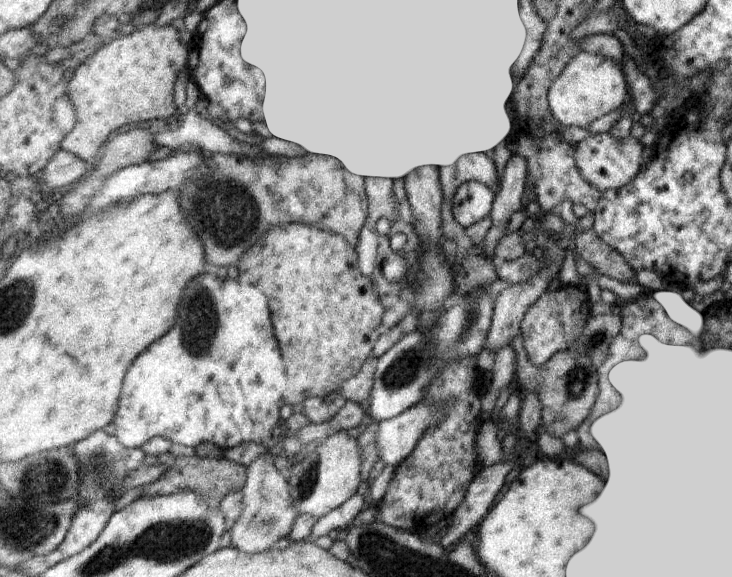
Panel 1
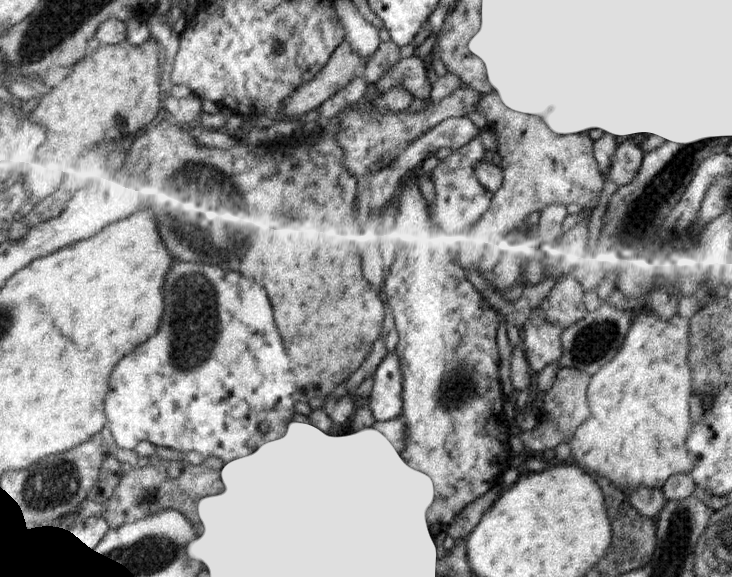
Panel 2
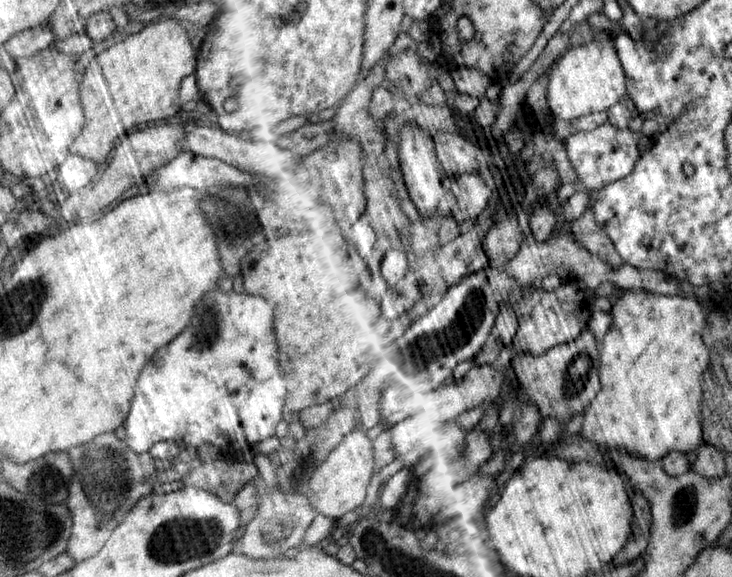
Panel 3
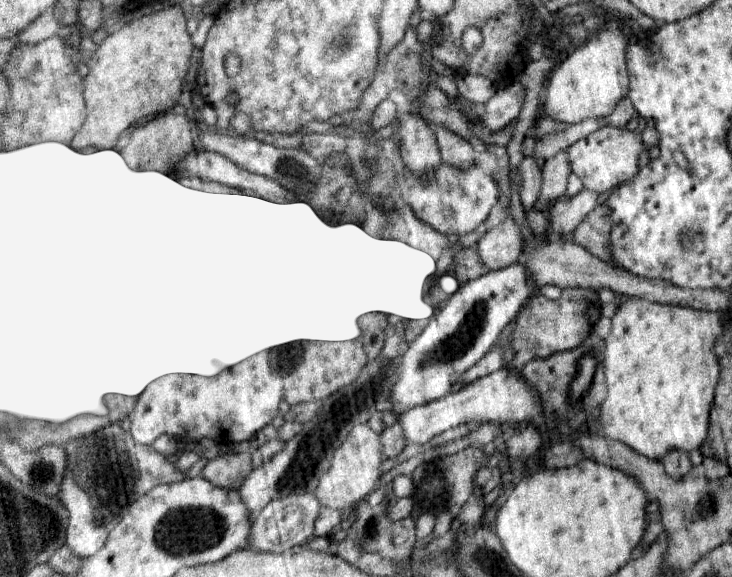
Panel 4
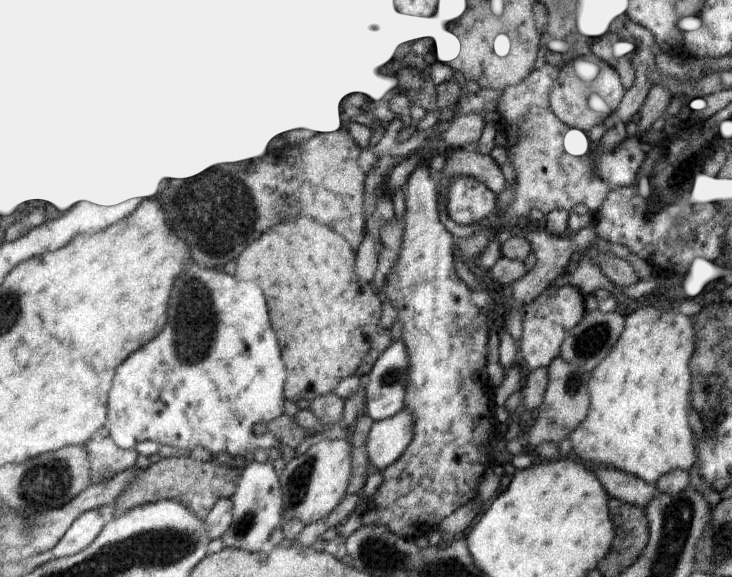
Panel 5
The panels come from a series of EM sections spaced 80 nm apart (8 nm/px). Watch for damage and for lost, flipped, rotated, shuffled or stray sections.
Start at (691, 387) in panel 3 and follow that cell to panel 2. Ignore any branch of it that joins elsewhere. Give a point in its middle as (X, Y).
(639, 426)

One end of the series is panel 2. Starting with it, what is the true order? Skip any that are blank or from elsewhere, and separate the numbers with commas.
2, 5, 1, 3, 4

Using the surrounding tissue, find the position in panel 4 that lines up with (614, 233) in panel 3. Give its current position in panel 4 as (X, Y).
(616, 238)

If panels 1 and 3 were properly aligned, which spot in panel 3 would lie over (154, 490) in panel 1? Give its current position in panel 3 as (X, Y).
(156, 495)

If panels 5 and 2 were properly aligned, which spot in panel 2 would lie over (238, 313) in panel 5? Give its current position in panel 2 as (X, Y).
(244, 314)

